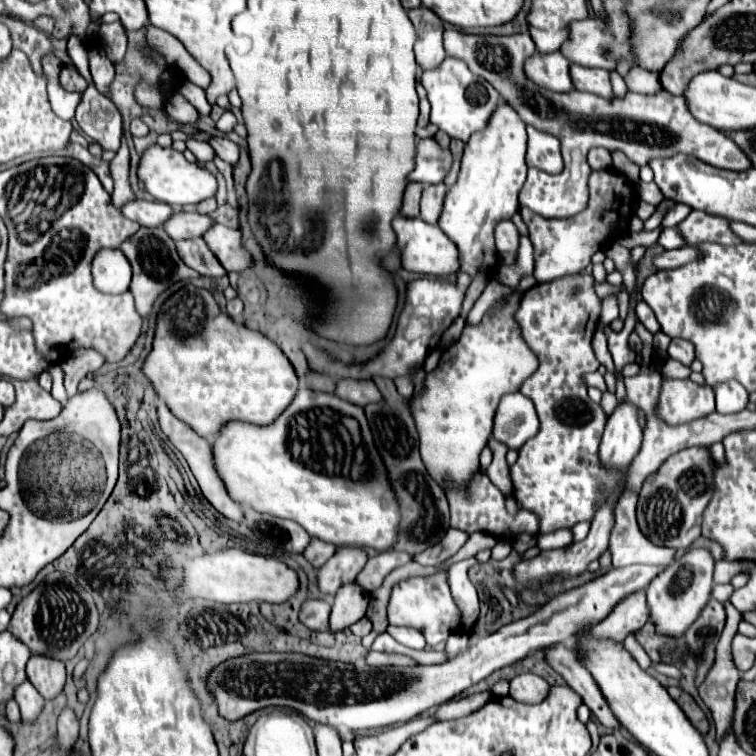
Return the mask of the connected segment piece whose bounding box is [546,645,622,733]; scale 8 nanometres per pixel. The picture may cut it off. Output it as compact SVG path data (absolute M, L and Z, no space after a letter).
M554 647L554 651L546 651L548 653L548 663L552 669L556 669L556 673L560 673L564 677L564 681L574 687L574 691L578 691L578 695L582 697L584 705L588 705L588 709L592 711L592 715L608 729L612 729L614 733L622 731L622 725L618 723L614 711L610 709L606 697L602 695L600 687L596 685L594 677L590 675L590 671L586 667L582 667L582 663L578 663L570 651L566 651L566 647Z

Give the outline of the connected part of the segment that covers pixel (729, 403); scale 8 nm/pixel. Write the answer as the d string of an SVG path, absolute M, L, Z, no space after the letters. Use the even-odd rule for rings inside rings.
M734 379L726 383L718 383L714 391L716 391L716 411L718 413L742 411L748 403L748 391Z

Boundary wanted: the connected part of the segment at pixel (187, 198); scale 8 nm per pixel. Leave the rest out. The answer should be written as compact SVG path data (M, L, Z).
M158 145L148 147L142 155L142 159L140 159L138 177L144 181L146 191L154 199L158 199L162 203L168 203L168 205L188 205L188 203L196 205L204 199L216 197L216 191L218 191L216 177L204 165L186 161L184 155L174 151L172 147L168 147L168 149L162 149Z

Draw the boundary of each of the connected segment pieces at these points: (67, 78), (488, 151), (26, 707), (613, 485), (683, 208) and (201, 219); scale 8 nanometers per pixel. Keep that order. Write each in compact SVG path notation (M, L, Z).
M62 71L60 73L60 85L66 91L84 91L86 89L86 81L78 71Z
M506 103L498 105L498 111L494 111L494 119L490 119L490 127L486 127L486 131L480 131L478 135L472 135L470 141L466 143L458 181L448 189L444 207L438 219L440 229L446 231L450 239L454 239L460 251L458 271L468 273L470 277L476 277L476 273L482 271L488 277L492 269L496 269L498 249L494 243L494 227L504 219L512 219L520 209L518 193L526 181L526 169L528 169L524 155L526 155L526 123L522 123L518 119L518 113L512 107L506 107Z
M26 681L26 683L22 683L22 685L18 687L18 691L14 693L14 697L16 697L16 703L20 705L22 721L24 721L26 725L32 725L32 723L38 719L42 707L44 707L42 695L38 695L38 691L32 687L32 683Z
M568 275L562 279L556 279L552 283L538 283L532 289L522 293L522 301L514 313L514 321L518 323L522 337L526 345L534 351L540 365L538 369L520 385L520 393L534 401L538 417L540 417L540 431L528 439L520 447L518 461L510 467L512 473L512 485L514 485L514 497L516 501L526 507L528 511L534 511L542 517L540 533L558 531L564 527L572 527L580 521L594 521L598 509L602 503L610 501L614 491L620 491L612 503L614 513L614 527L610 531L610 553L612 553L612 565L614 567L626 567L634 563L644 565L668 565L674 561L676 549L658 547L650 543L640 531L636 523L636 493L630 491L624 483L626 469L606 469L600 463L598 457L598 445L600 437L606 425L606 413L598 403L594 403L588 393L586 385L578 379L578 371L596 371L598 359L592 350L592 335L600 317L600 299L596 297L592 289L594 279L590 275Z
M676 203L665 215L661 225L663 228L675 227L692 211L692 208L683 203Z
M176 213L170 223L166 223L166 233L180 241L180 239L194 239L202 237L208 229L212 229L216 221L210 215L200 215L200 213Z

